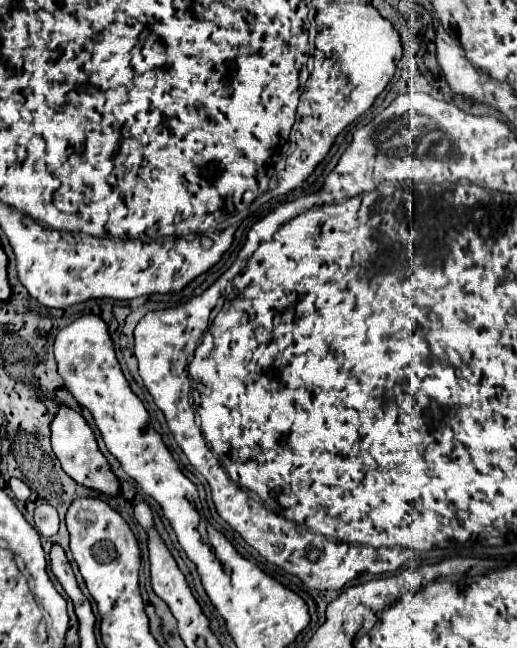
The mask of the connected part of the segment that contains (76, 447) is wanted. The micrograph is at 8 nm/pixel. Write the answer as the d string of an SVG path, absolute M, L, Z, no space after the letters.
M61 406L57 416L53 418L51 422L51 446L53 446L53 452L55 456L59 458L63 470L81 486L87 486L95 492L101 492L105 496L119 496L121 494L121 482L119 478L113 474L107 458L99 452L97 448L97 440L95 440L95 434L93 430L87 426L85 418L71 410L71 408L65 408Z

